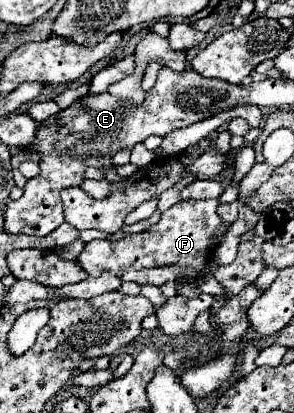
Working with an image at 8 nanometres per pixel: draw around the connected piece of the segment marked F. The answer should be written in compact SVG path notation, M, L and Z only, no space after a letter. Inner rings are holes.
M187 199L179 201L171 209L167 209L161 215L161 221L153 225L149 231L125 235L119 241L91 241L85 245L81 255L77 257L77 263L91 275L101 275L103 271L111 271L121 275L129 269L147 269L147 267L165 267L165 265L181 265L191 269L201 269L211 259L211 239L215 235L223 237L227 233L227 227L223 227L223 221L217 215L217 199Z

